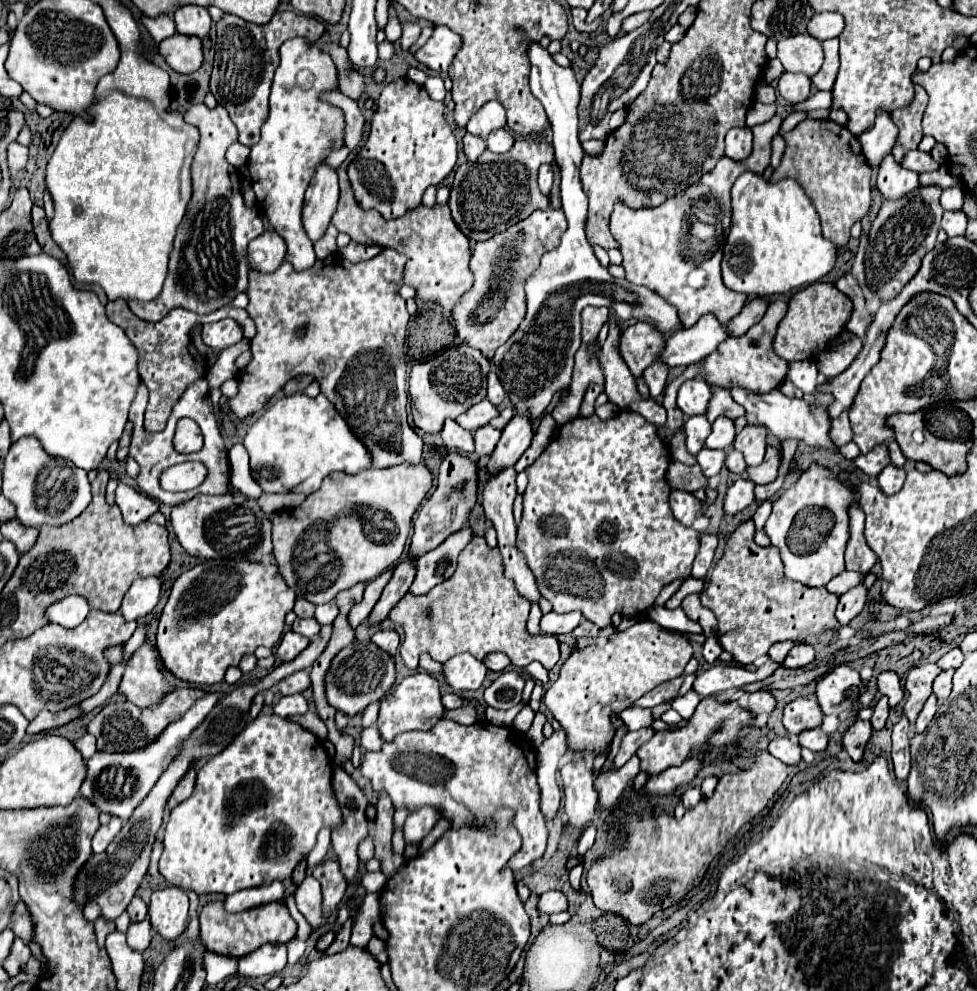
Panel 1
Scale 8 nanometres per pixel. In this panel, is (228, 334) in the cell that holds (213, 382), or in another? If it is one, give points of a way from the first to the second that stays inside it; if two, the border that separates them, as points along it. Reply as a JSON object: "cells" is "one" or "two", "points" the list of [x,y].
{"cells":"two","points":[[217,352],[223,351],[224,349],[227,349],[228,347],[231,347],[232,345],[239,343],[244,338]]}

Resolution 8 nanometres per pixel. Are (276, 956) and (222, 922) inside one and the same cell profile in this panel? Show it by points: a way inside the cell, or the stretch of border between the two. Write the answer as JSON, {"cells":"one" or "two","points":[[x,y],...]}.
{"cells":"two","points":[[238,958],[253,953],[256,949],[259,949],[262,945],[265,945],[266,943],[287,944]]}

